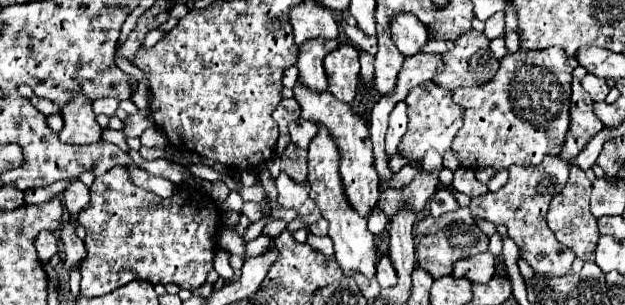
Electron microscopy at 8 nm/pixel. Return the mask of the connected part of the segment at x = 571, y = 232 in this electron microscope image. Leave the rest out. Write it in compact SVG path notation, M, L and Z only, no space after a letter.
M570 161L568 183L562 189L562 193L556 195L550 201L550 207L548 207L550 231L554 233L554 237L562 245L570 247L576 253L576 257L582 259L582 261L594 261L592 255L594 255L594 249L596 249L596 243L598 243L598 237L600 237L598 227L596 227L596 219L590 213L590 189L592 189L592 183L586 179L584 171L576 165L576 161Z

